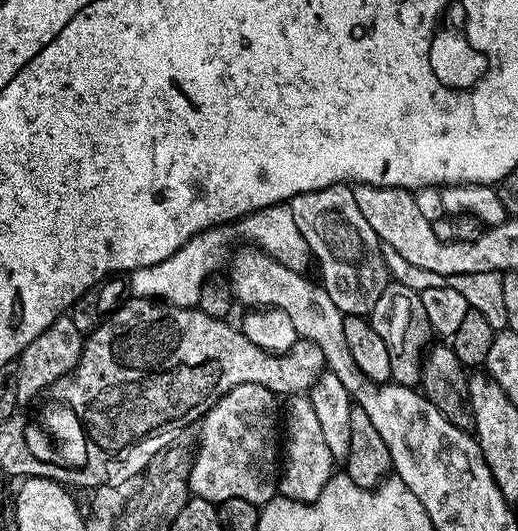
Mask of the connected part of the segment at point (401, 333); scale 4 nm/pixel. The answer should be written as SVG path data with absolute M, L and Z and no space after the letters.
M395 281L389 282L382 297L378 297L378 305L374 305L370 322L374 329L380 331L382 341L386 341L386 349L390 352L391 382L415 388L420 382L424 356L434 339L432 326L426 317L426 308L422 306L420 292Z

